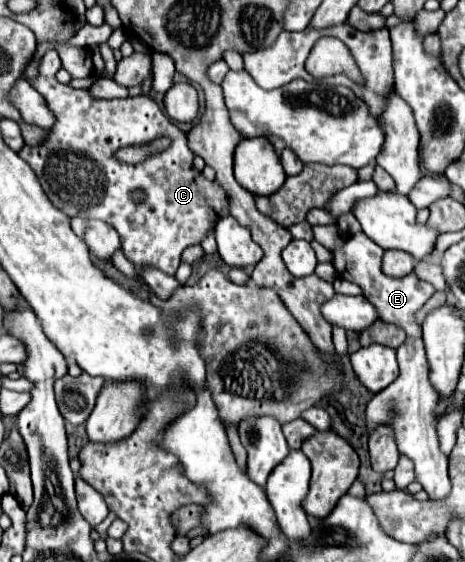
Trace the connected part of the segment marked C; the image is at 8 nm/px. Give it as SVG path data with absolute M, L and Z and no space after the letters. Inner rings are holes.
M57 54L53 56L55 58L41 58L37 78L29 80L29 84L45 98L49 110L55 116L55 124L51 126L53 136L49 136L45 142L37 146L25 144L17 154L33 168L37 180L41 182L53 206L57 206L69 218L81 216L81 218L103 220L115 230L119 226L133 226L133 228L143 230L147 236L155 238L157 240L157 266L155 268L173 276L175 270L179 268L181 252L187 246L201 244L203 238L213 230L213 226L221 218L229 216L229 196L225 196L227 192L217 180L207 180L201 170L193 168L193 158L187 146L187 136L165 116L165 112L155 104L153 98L141 96L141 94L135 98L129 96L129 98L115 98L115 100L93 98L89 90L77 90L77 88L57 82L55 74L61 68L61 60ZM159 136L167 136L171 144L167 146L167 150L151 154L145 162L123 164L115 158L117 150L133 146L133 144L151 144ZM135 190L145 192L143 206L133 204L131 194Z

